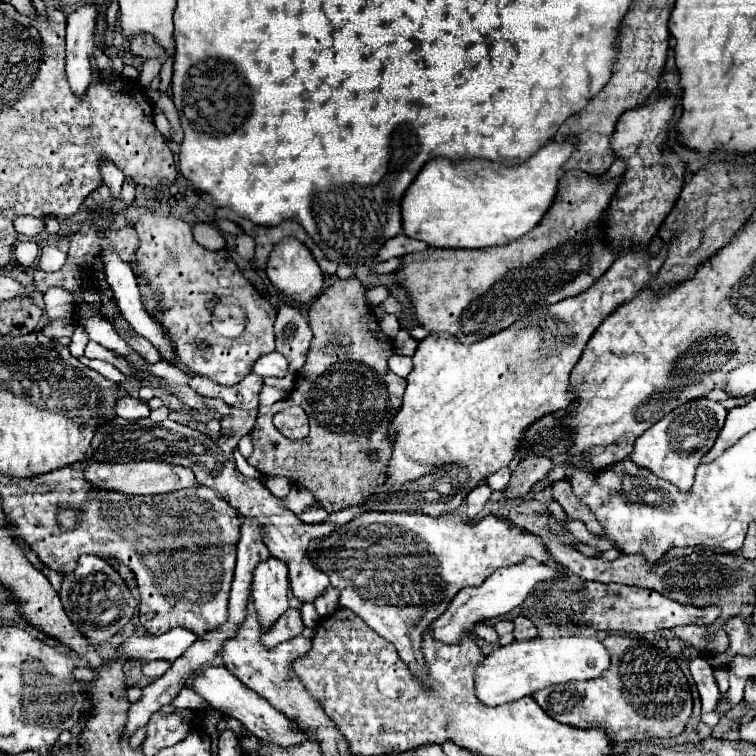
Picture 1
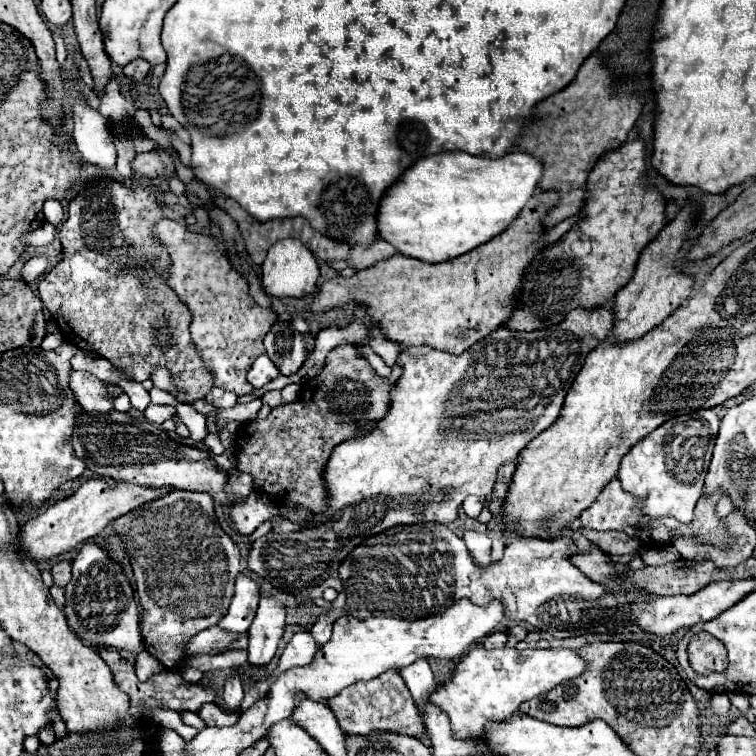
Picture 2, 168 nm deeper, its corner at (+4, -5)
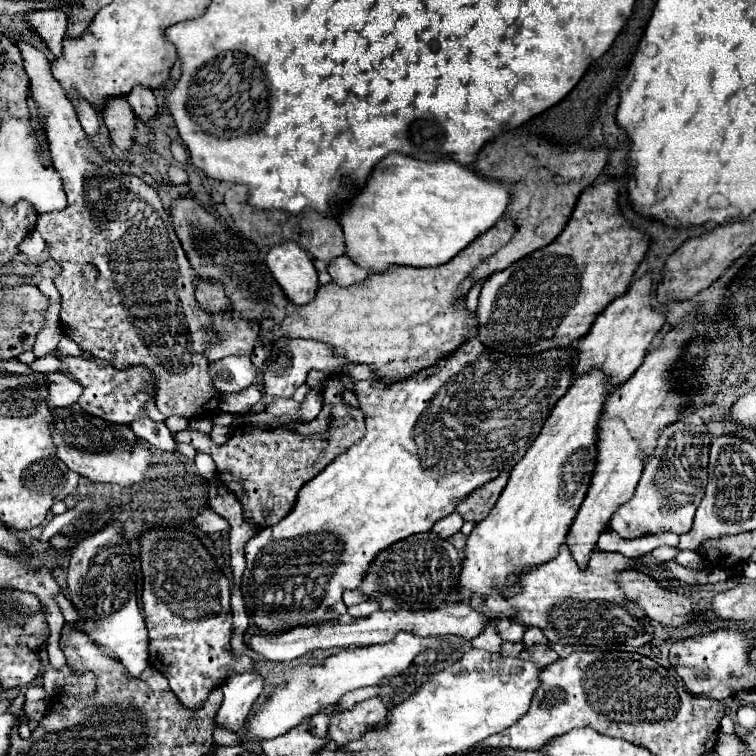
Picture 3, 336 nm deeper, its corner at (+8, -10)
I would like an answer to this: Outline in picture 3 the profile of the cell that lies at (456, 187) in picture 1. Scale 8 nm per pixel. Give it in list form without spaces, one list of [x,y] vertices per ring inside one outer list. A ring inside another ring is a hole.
[[[389,154],[383,158],[373,174],[369,176],[363,192],[353,198],[349,208],[341,214],[341,226],[347,244],[347,256],[351,256],[359,266],[379,272],[389,264],[397,266],[441,266],[465,250],[475,238],[495,226],[499,218],[507,212],[513,190],[507,180],[491,180],[465,168],[455,160],[423,162],[403,154]]]

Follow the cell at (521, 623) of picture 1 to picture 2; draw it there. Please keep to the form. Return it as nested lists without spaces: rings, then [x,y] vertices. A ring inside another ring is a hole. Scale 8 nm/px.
[[[529,633],[521,643],[517,643],[517,649],[547,649],[549,643],[541,637],[541,633]]]

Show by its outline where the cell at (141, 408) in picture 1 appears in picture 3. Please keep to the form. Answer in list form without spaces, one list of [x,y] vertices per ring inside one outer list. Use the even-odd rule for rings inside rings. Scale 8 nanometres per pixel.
[[[61,372],[47,374],[47,384],[49,384],[49,406],[55,408],[73,406],[83,394],[83,386],[77,380],[69,380],[69,376]]]

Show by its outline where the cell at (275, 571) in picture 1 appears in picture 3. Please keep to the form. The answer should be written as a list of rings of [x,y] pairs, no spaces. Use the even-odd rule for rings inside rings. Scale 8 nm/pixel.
[[[261,670],[245,672],[245,674],[233,674],[229,680],[225,680],[223,688],[223,704],[217,712],[215,724],[221,724],[233,732],[237,732],[243,722],[247,720],[255,700],[259,698],[263,690],[263,674]]]

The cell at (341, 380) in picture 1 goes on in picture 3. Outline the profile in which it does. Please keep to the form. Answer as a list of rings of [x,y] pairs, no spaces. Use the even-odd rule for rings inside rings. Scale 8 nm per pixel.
[[[339,374],[327,378],[327,386],[323,386],[323,404],[331,404],[331,426],[327,430],[327,438],[321,436],[305,436],[289,428],[257,428],[257,426],[239,426],[233,430],[233,436],[217,446],[209,434],[203,432],[177,432],[175,440],[189,442],[197,452],[205,452],[217,464],[219,480],[227,484],[227,488],[237,496],[243,506],[243,516],[247,522],[255,526],[273,526],[283,520],[297,502],[297,494],[303,484],[313,480],[337,454],[341,454],[347,446],[357,444],[365,434],[365,414],[361,408],[347,406],[343,402],[345,382]]]

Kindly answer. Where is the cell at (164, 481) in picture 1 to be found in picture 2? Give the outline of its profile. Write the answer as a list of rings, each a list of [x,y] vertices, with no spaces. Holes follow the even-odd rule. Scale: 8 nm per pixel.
[[[91,479],[85,481],[73,497],[57,501],[55,505],[49,505],[45,511],[41,511],[37,517],[29,519],[23,529],[19,531],[19,551],[29,561],[49,561],[61,553],[67,553],[75,549],[79,543],[85,543],[87,539],[99,535],[113,519],[133,511],[135,507],[149,503],[151,499],[157,499],[165,495],[169,489],[147,489],[139,485],[119,483],[117,487],[109,487],[109,481],[105,479]]]

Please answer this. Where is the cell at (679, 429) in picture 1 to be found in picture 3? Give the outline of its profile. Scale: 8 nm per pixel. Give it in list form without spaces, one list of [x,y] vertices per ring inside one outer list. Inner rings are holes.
[[[687,414],[685,420],[659,430],[657,450],[647,458],[633,498],[615,510],[609,528],[613,528],[621,538],[637,538],[657,532],[685,534],[691,530],[693,514],[707,486],[709,446],[705,444],[711,444],[711,436],[703,428],[707,426],[697,414]]]

